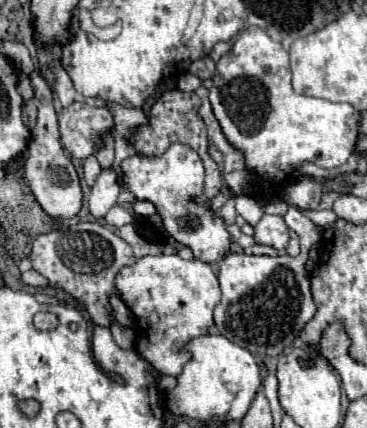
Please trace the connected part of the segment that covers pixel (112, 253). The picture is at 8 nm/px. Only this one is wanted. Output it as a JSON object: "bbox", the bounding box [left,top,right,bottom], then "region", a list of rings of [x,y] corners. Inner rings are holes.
{"bbox":[30,221,136,327],"region":[[[86,221],[36,237],[32,243],[30,261],[32,269],[50,281],[50,287],[62,289],[80,301],[96,325],[110,327],[116,321],[114,309],[110,305],[110,297],[118,295],[114,279],[120,269],[134,263],[136,257],[132,253],[132,247],[112,229],[104,227],[98,221]]]}

